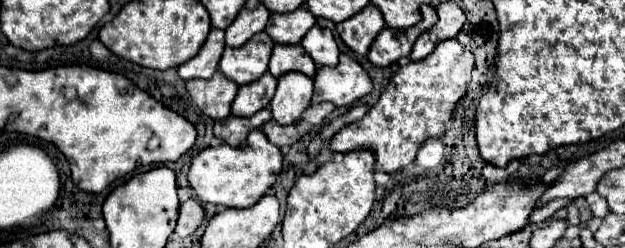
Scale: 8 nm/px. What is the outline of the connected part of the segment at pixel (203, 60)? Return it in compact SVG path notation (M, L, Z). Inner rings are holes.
M212 29L206 43L198 51L198 55L178 67L178 75L184 81L196 79L196 77L210 79L214 75L214 71L218 69L218 59L222 55L222 51L224 51L224 31Z

